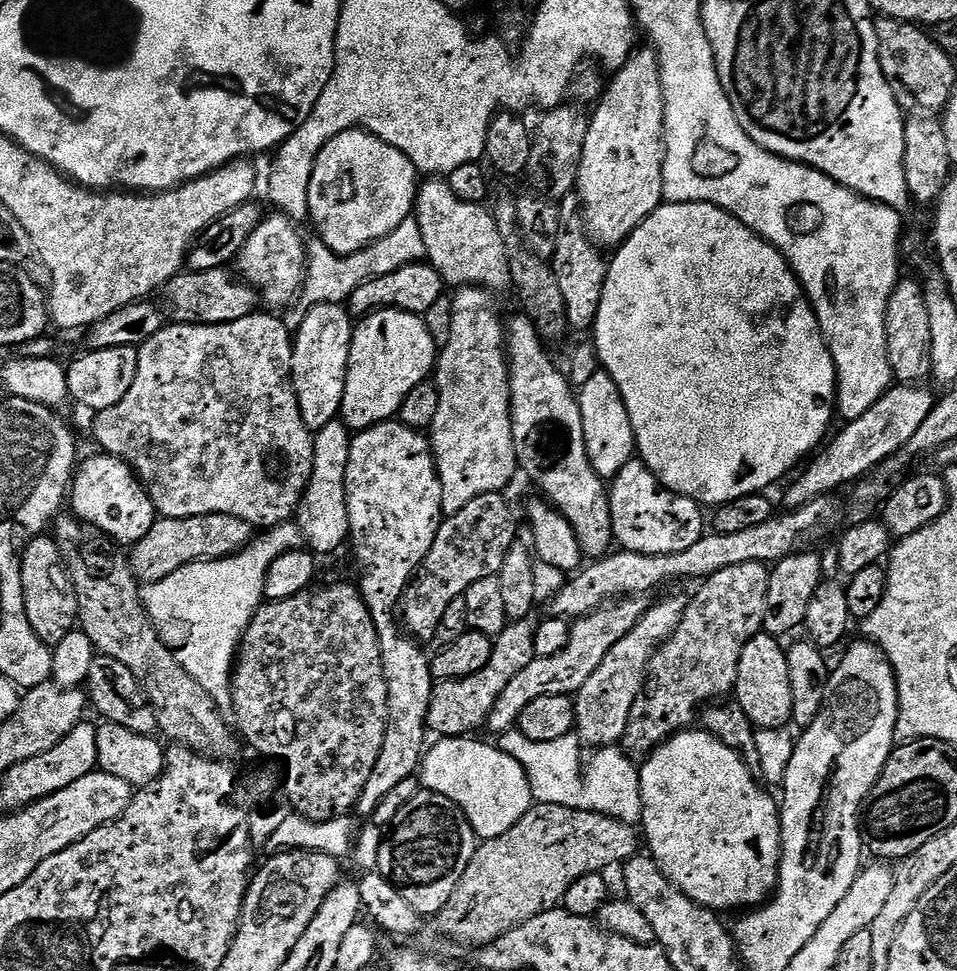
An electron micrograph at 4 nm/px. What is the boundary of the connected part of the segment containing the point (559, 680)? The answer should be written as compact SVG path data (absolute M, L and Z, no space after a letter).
M628 594L623 598L613 599L607 604L601 604L588 615L579 617L572 624L570 642L566 650L553 656L537 656L530 662L530 666L514 674L502 698L498 698L494 710L488 715L487 731L490 730L493 734L513 731L517 727L522 710L526 710L526 706L530 706L534 698L544 698L550 694L559 696L575 694L586 682L586 678L590 678L590 674L598 670L602 658L610 654L610 646L614 646L621 638L626 638L626 634L630 634L630 630L638 626L638 622L650 607L649 601L644 600L647 599L643 595Z

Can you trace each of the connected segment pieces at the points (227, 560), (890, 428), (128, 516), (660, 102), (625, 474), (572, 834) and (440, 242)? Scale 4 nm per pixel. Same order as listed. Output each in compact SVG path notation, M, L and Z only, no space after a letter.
M299 523L275 524L261 531L241 552L223 556L221 560L188 564L143 589L144 609L156 625L156 631L176 653L186 674L216 699L221 710L232 707L234 661L252 615L265 599L264 583L274 558L291 548L303 548L305 544Z
M897 383L885 392L884 397L878 402L874 402L874 406L866 410L866 414L849 419L845 423L848 425L836 437L835 435L831 437L833 440L832 445L830 445L831 440L827 445L828 452L821 451L811 461L813 464L785 490L785 509L806 506L817 500L819 496L835 493L837 491L835 488L840 488L843 484L855 485L879 464L883 464L889 457L906 447L910 438L914 438L918 426L926 422L926 414L930 414L934 403L933 389L924 387L928 386Z
M107 454L99 455L90 457L85 464L83 461L75 469L70 485L71 515L77 516L86 524L93 524L98 530L111 536L117 545L134 545L146 538L146 534L150 534L150 526L154 526L158 518L156 507L148 497L148 491L141 484L139 476L125 460Z
M651 46L637 47L630 59L621 68L615 69L613 80L607 81L604 94L595 105L596 113L593 111L590 116L588 133L586 134L586 146L582 150L582 166L580 167L580 182L578 194L582 199L585 215L589 225L589 231L593 234L593 239L597 245L605 249L612 250L627 240L628 235L638 227L639 224L650 215L655 208L660 207L664 200L664 90L662 88L662 78L660 77L660 57L655 48Z
M634 458L611 481L610 514L612 515L612 534L615 543L625 552L637 552L643 556L665 556L678 554L682 550L690 550L694 542L698 542L706 535L706 516L702 513L701 505L689 496L681 496L679 492L672 491L661 483L655 472L644 464L643 460Z
M533 803L532 809L522 814L522 818L518 818L518 822L510 826L506 834L485 840L477 847L474 858L470 858L470 866L466 866L466 874L458 878L458 886L454 886L450 902L446 902L440 915L435 917L434 924L442 935L449 936L456 944L489 944L522 922L557 907L563 901L566 890L570 890L570 886L578 878L604 872L615 864L616 867L623 866L641 848L641 833L633 825L618 818L574 808L565 803Z
M428 178L419 185L414 205L414 221L420 227L420 240L424 243L427 263L432 264L443 278L445 285L479 286L489 290L508 288L508 255L502 242L502 234L498 234L498 226L494 222L491 211L484 204L462 202L454 190L450 190L447 179Z

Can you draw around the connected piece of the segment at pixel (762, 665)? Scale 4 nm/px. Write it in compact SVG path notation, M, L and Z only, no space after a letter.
M761 631L750 642L746 642L746 650L742 650L742 658L738 662L738 678L734 689L734 698L746 710L746 718L761 728L784 728L792 718L792 683L790 682L790 666L788 654L777 637Z

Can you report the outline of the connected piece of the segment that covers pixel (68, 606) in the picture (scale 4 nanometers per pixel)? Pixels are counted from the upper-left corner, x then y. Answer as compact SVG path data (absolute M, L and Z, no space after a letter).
M41 534L25 546L20 554L22 562L22 598L26 598L26 618L34 626L34 634L42 642L54 646L74 631L78 624L76 591L68 577L68 568L64 565L62 554L51 535Z

